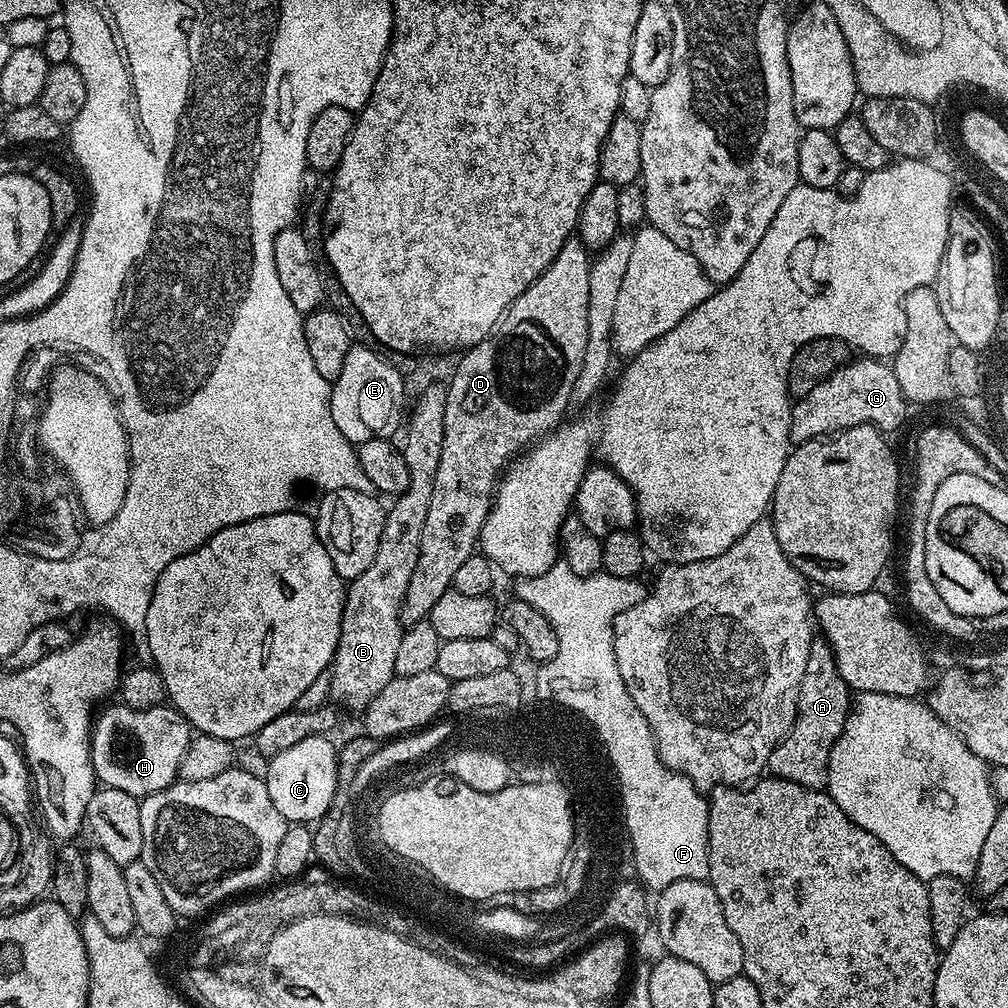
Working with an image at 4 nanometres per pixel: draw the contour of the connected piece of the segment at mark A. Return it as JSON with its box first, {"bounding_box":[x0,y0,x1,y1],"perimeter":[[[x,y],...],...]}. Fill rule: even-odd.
{"bounding_box":[767,638,850,789],"perimeter":[[[823,638],[813,639],[808,655],[808,669],[800,683],[800,693],[796,703],[796,721],[793,722],[792,729],[784,735],[784,741],[770,754],[767,771],[773,777],[781,780],[798,782],[798,786],[803,788],[823,789],[828,783],[830,750],[834,746],[834,742],[840,737],[840,732],[844,729],[844,723],[848,721],[849,711],[850,689],[838,674],[836,660],[832,656],[832,650],[828,647],[828,642]]]}

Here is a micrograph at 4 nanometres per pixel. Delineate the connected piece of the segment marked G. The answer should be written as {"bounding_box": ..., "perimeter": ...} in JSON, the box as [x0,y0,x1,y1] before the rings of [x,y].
{"bounding_box":[790,358,910,445],"perimeter":[[[880,358],[856,359],[830,374],[828,380],[823,380],[814,386],[814,390],[793,403],[790,422],[790,441],[793,445],[834,436],[863,424],[873,424],[881,432],[891,434],[903,422],[910,404],[902,394],[902,386],[898,386],[895,367]]]}

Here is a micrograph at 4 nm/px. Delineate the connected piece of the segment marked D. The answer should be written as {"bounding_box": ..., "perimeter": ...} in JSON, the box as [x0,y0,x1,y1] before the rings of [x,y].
{"bounding_box":[400,238,591,626],"perimeter":[[[579,238],[567,240],[562,246],[562,250],[558,252],[558,258],[554,258],[552,265],[509,306],[507,312],[504,313],[503,327],[493,331],[492,335],[486,337],[481,344],[475,344],[473,348],[467,349],[461,355],[464,357],[461,358],[460,365],[457,366],[452,380],[449,379],[447,381],[448,397],[444,407],[442,458],[438,462],[438,470],[434,474],[434,494],[430,494],[430,510],[426,510],[426,526],[422,526],[422,546],[418,554],[418,566],[414,566],[414,574],[410,574],[410,586],[406,586],[406,594],[400,603],[400,621],[404,625],[411,626],[431,617],[434,602],[438,602],[438,598],[442,598],[442,594],[450,591],[454,582],[455,572],[462,567],[462,562],[466,562],[466,558],[470,558],[477,551],[480,542],[480,531],[486,522],[488,511],[492,508],[492,497],[495,493],[496,485],[509,461],[525,446],[531,445],[533,442],[547,436],[565,419],[564,411],[570,408],[574,381],[578,379],[578,370],[582,370],[582,358],[586,355],[586,306],[590,306],[591,269],[589,249],[585,248],[584,243]]]}

